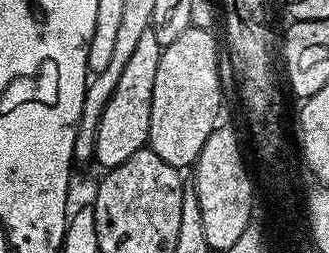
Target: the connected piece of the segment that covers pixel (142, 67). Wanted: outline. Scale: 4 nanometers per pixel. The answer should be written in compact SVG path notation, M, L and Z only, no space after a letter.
M153 30L143 32L135 53L131 55L131 60L127 60L127 68L123 68L123 76L119 76L113 98L99 120L93 149L95 162L105 166L106 171L114 170L119 164L123 164L123 160L131 160L135 152L146 149L151 124L151 88L155 88L155 72L159 68L162 49L159 40L155 40Z

